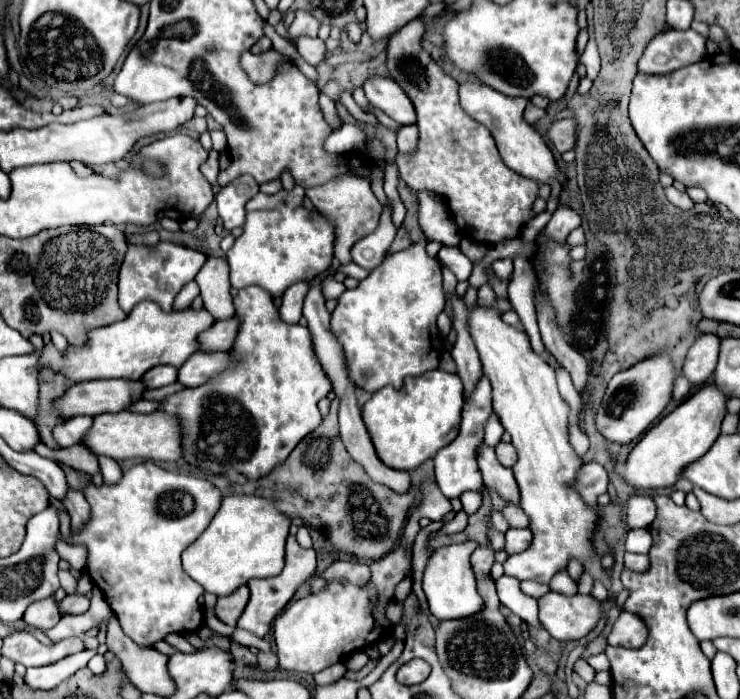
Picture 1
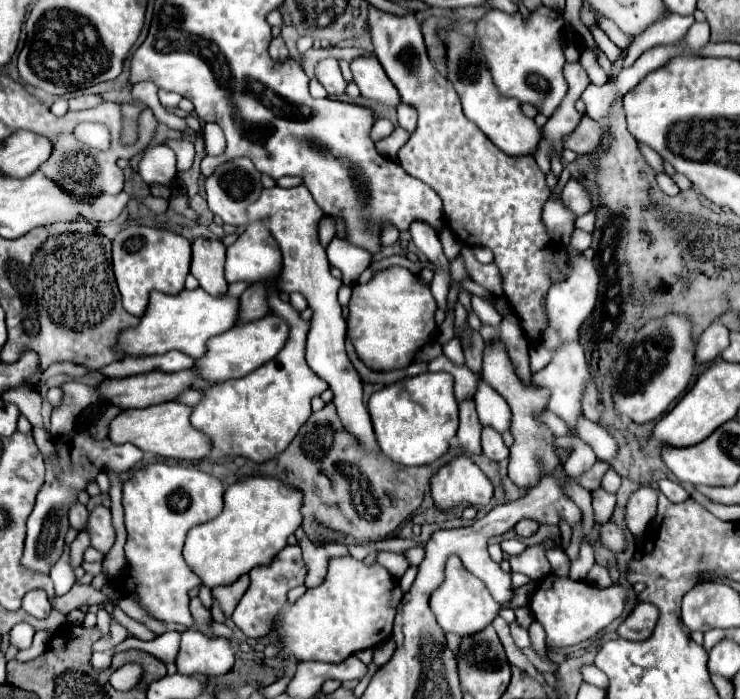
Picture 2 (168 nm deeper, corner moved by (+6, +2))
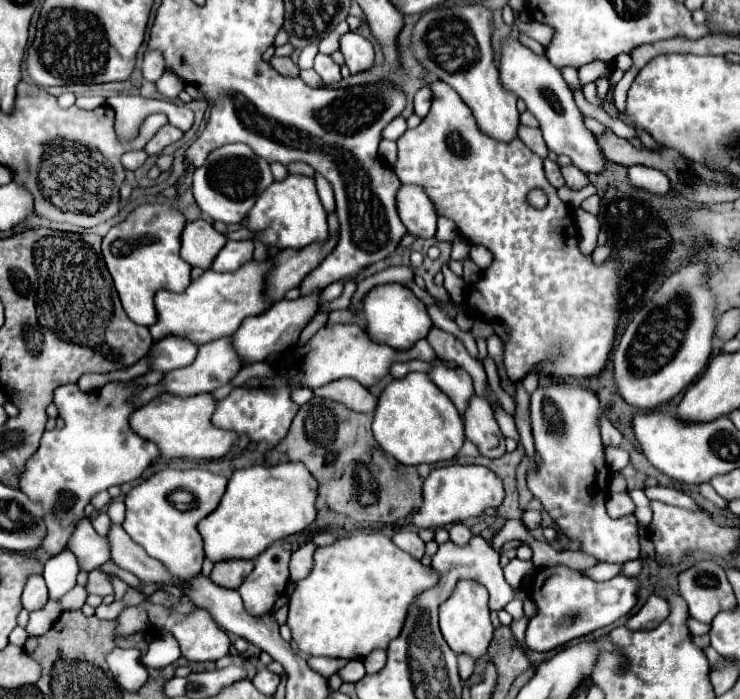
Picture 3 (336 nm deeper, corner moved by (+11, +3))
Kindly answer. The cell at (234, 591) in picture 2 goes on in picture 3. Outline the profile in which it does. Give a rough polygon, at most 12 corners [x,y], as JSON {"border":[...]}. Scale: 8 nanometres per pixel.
{"border":[[251,561],[217,563],[211,581],[225,589],[239,589],[251,573]]}

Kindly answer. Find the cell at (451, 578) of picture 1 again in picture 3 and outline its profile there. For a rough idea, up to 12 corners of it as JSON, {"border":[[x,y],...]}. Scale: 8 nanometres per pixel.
{"border":[[459,581],[439,607],[439,627],[455,653],[475,661],[493,635],[487,589]]}

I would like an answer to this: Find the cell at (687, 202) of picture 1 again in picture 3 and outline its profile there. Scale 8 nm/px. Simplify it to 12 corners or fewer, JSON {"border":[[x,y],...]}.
{"border":[[629,167],[629,181],[651,193],[665,195],[671,187],[665,173]]}

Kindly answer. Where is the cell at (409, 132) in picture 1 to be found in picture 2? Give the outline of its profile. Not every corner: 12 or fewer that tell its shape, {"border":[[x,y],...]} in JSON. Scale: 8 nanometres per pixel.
{"border":[[398,104],[398,124],[414,132],[418,112],[414,106]]}

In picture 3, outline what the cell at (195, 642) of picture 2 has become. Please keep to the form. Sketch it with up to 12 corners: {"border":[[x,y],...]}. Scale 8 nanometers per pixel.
{"border":[[197,609],[171,633],[187,661],[229,653],[223,629]]}

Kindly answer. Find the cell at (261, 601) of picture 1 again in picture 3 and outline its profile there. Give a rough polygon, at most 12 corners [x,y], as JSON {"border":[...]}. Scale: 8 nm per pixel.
{"border":[[273,543],[239,587],[249,615],[267,613],[289,583],[291,551]]}

